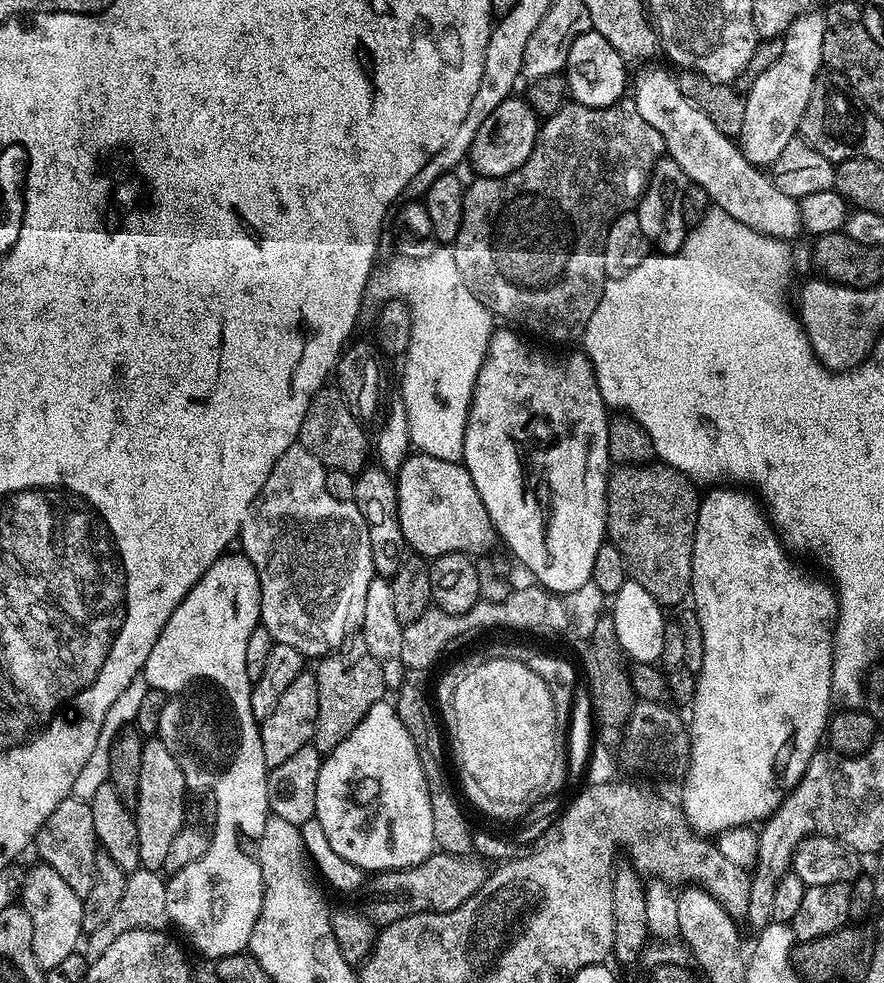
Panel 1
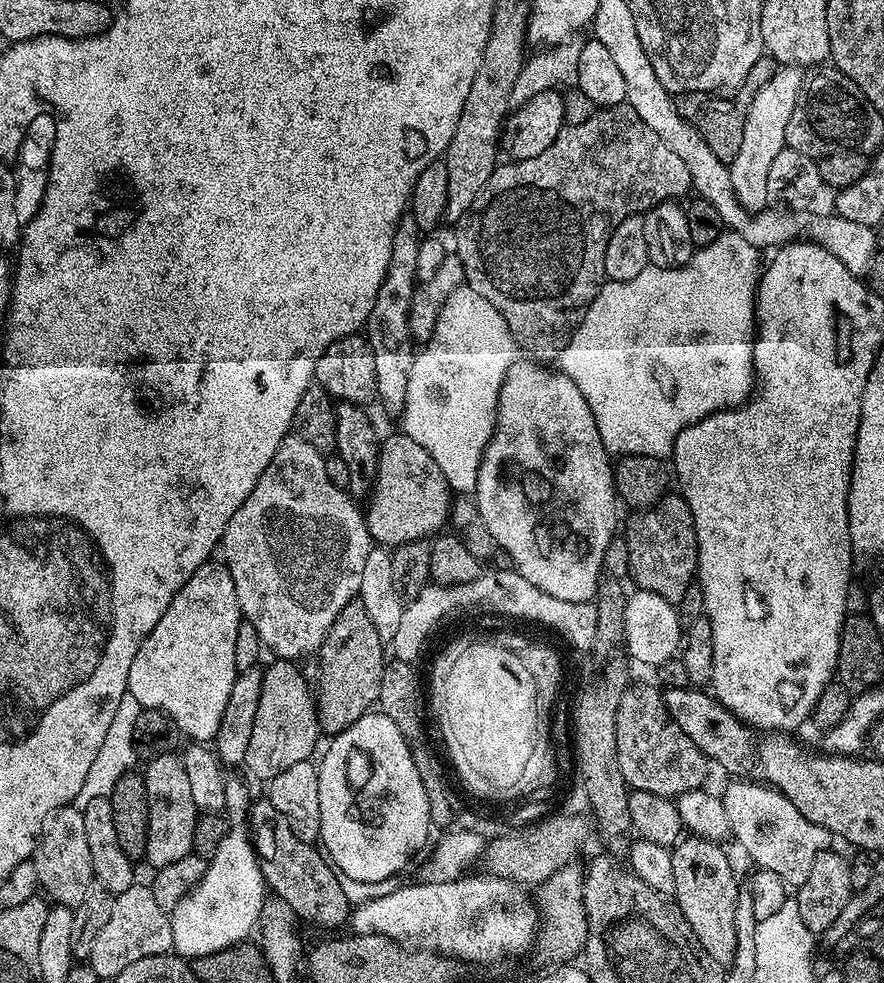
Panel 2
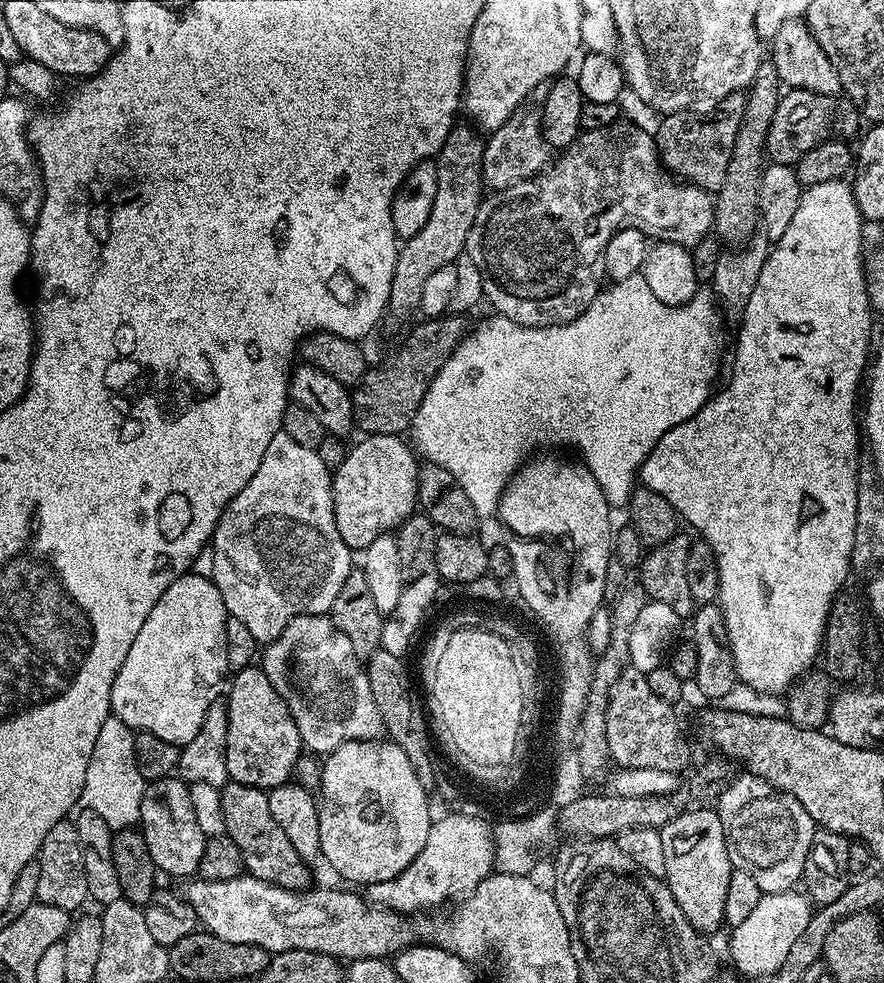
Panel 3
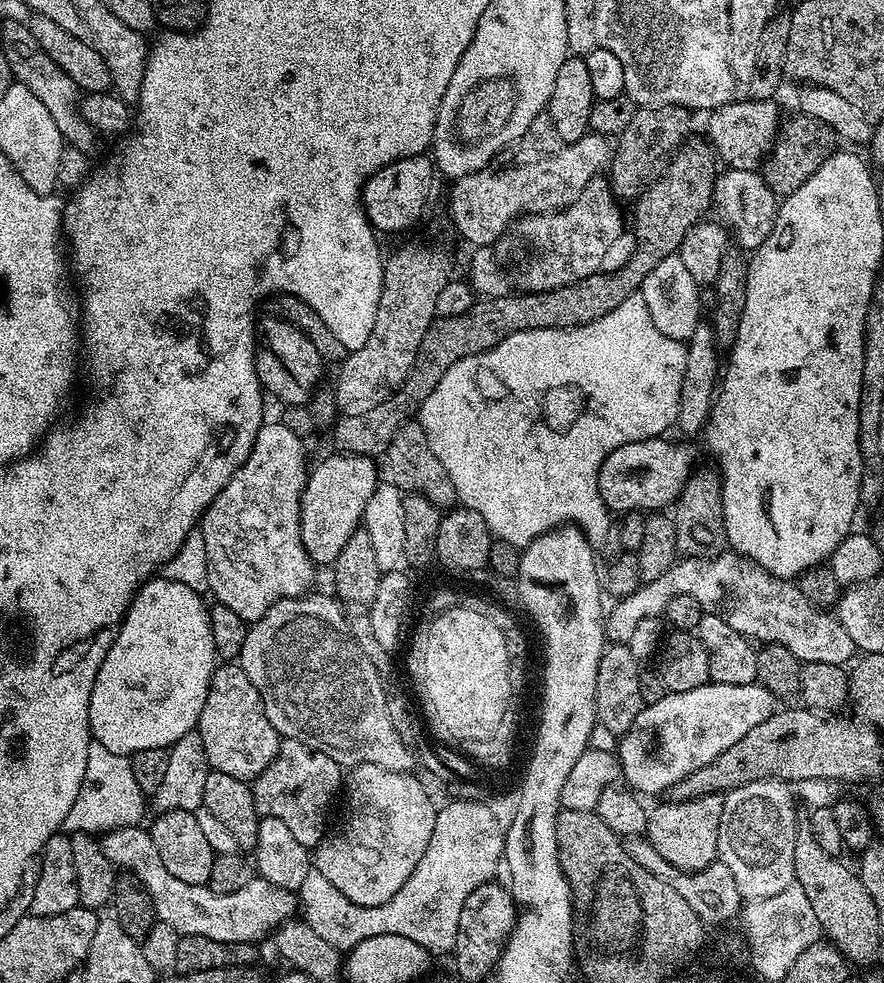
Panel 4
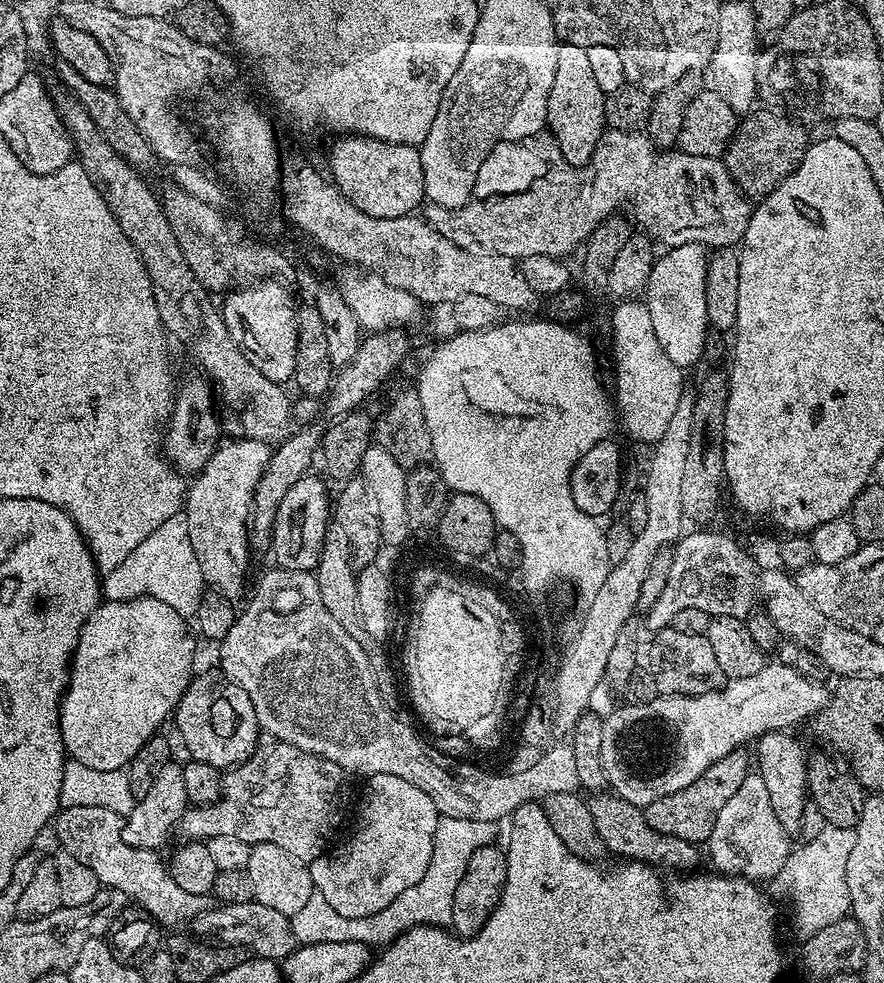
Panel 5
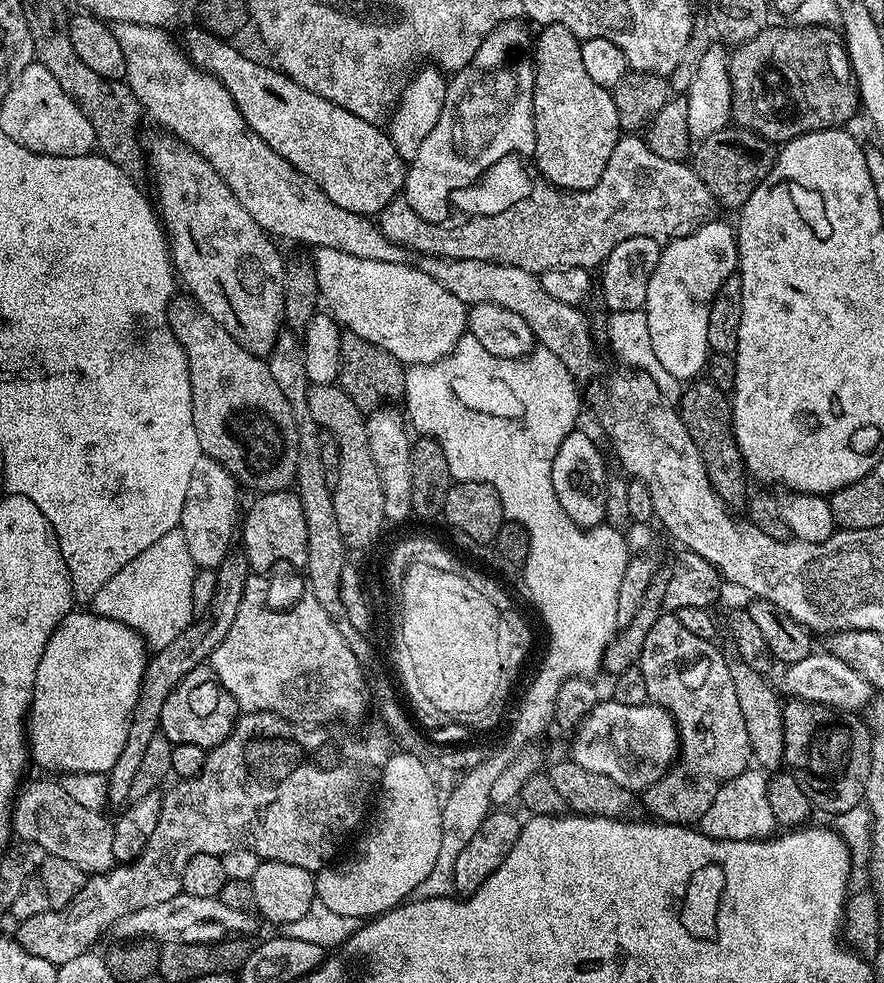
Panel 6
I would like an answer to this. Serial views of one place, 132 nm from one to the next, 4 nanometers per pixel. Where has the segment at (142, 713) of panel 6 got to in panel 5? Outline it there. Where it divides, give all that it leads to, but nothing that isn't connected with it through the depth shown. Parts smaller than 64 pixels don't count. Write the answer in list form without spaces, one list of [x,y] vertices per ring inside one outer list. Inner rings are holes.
[[[316,426],[301,427],[275,445],[272,457],[268,460],[268,466],[258,482],[256,493],[252,499],[248,540],[253,553],[260,552],[263,548],[265,551],[271,545],[274,518],[278,506],[282,502],[282,497],[288,493],[290,486],[294,486],[294,482],[298,482],[298,478],[309,475],[313,471],[312,459],[315,456],[317,459],[318,449],[322,444],[322,432],[317,428]]]

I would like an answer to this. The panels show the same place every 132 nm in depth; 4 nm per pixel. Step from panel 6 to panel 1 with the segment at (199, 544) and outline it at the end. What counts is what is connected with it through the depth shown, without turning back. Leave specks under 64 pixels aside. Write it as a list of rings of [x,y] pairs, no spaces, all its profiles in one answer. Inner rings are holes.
[[[297,442],[289,446],[286,454],[282,454],[282,458],[278,458],[274,462],[274,470],[270,470],[270,478],[266,478],[266,486],[262,486],[262,490],[258,494],[258,498],[254,498],[254,502],[248,508],[246,518],[240,527],[238,537],[239,551],[254,566],[254,570],[258,574],[258,582],[260,583],[260,624],[266,630],[270,630],[273,641],[278,644],[285,644],[294,650],[301,652],[306,658],[323,658],[330,652],[343,646],[344,641],[349,636],[359,633],[360,623],[362,622],[362,614],[366,614],[366,589],[370,586],[372,577],[372,559],[370,558],[370,530],[366,526],[366,522],[360,513],[360,507],[353,504],[350,500],[339,500],[330,495],[330,490],[326,490],[326,478],[324,477],[325,466],[310,454],[309,450]]]

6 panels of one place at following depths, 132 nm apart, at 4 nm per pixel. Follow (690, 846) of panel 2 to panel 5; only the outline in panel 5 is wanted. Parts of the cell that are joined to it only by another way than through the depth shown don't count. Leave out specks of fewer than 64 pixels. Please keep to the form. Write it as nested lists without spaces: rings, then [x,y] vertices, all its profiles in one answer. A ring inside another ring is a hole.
[[[737,750],[726,754],[726,758],[718,758],[710,770],[694,778],[686,790],[678,790],[678,794],[666,794],[666,798],[658,798],[658,802],[650,802],[650,806],[643,808],[646,822],[654,830],[658,830],[667,836],[682,838],[686,842],[697,846],[703,845],[710,838],[710,830],[714,830],[714,821],[718,819],[718,813],[722,806],[730,802],[730,797],[746,782],[750,775],[750,756],[747,751]]]

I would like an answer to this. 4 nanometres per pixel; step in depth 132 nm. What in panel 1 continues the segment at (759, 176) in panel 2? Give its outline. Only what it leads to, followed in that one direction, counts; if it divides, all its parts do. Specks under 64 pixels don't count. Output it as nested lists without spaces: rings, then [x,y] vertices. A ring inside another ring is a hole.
[[[813,10],[795,20],[783,37],[782,54],[766,66],[766,70],[751,77],[752,85],[744,96],[746,118],[742,118],[742,130],[738,137],[740,152],[750,163],[770,166],[786,150],[791,140],[797,139],[802,114],[806,114],[806,102],[816,85],[816,77],[825,67],[822,54],[822,38],[826,34],[826,22],[819,11]]]

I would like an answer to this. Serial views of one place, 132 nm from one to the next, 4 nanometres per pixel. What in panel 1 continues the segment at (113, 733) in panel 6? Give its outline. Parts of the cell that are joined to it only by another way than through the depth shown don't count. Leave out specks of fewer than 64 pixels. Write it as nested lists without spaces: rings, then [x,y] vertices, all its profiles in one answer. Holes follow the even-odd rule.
[[[243,554],[232,555],[219,556],[214,566],[210,566],[210,570],[206,570],[202,578],[198,578],[190,594],[186,594],[186,598],[178,602],[178,610],[170,614],[170,622],[162,626],[162,634],[158,634],[158,642],[154,642],[150,658],[146,658],[142,678],[149,688],[157,688],[169,694],[183,693],[191,685],[188,684],[191,680],[209,680],[212,683],[209,685],[219,689],[224,700],[232,697],[232,701],[236,704],[236,712],[240,712],[242,732],[248,732],[248,736],[260,736],[259,723],[250,710],[253,683],[244,674],[246,642],[260,624],[260,583],[252,563]]]

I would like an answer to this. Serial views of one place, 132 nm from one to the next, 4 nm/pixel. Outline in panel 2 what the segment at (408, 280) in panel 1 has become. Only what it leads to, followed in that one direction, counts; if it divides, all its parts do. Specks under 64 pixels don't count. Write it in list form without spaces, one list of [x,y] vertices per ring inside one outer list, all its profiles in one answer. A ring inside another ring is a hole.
[[[461,286],[446,298],[438,314],[434,334],[421,348],[415,353],[413,369],[410,370],[402,413],[402,431],[405,436],[414,438],[414,442],[418,442],[418,446],[422,446],[422,450],[426,450],[430,458],[434,458],[434,462],[438,462],[438,470],[442,470],[453,493],[475,493],[480,458],[496,428],[500,387],[510,366],[518,359],[516,339],[510,334],[502,314],[498,314],[498,310],[494,310],[494,306],[490,306],[490,302],[486,302],[486,298],[478,294],[478,290]]]

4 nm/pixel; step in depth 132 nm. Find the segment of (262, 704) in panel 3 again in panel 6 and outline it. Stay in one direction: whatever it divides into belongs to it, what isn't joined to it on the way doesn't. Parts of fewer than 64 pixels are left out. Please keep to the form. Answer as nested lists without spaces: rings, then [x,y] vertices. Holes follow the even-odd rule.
[[[200,664],[166,698],[162,705],[159,735],[164,736],[171,744],[189,744],[202,746],[206,750],[218,746],[232,732],[238,719],[236,700],[220,685],[212,675],[208,664]]]

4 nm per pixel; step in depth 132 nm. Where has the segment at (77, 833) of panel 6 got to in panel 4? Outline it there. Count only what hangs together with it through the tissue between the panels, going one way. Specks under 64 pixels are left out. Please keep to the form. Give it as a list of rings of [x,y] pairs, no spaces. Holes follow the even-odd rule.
[[[147,827],[115,828],[112,832],[103,833],[99,842],[100,849],[112,867],[135,878],[150,894],[157,921],[169,924],[181,936],[201,936],[214,938],[214,942],[250,944],[260,942],[264,935],[265,939],[269,933],[297,915],[298,896],[295,891],[279,888],[259,878],[246,882],[246,886],[242,886],[242,890],[234,890],[234,894],[218,894],[203,884],[190,886],[190,882],[174,878],[174,874],[166,870]]]

